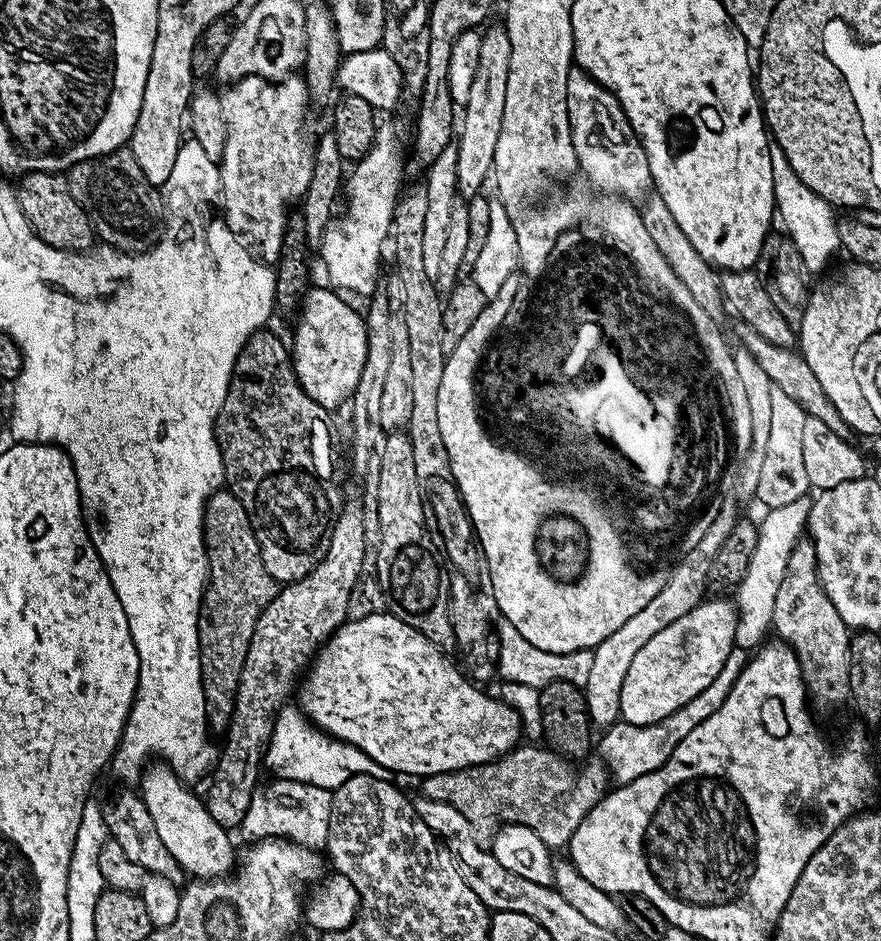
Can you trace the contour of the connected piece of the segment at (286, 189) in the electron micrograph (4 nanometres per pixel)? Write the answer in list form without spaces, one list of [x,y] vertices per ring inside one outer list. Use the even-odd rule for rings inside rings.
[[[247,76],[225,88],[228,89],[219,93],[222,118],[226,118],[226,150],[218,161],[222,215],[228,228],[256,259],[275,265],[286,239],[288,207],[299,205],[310,186],[314,148],[311,143],[308,145],[308,136],[304,133],[310,105],[308,85],[300,78],[273,82],[260,76]]]

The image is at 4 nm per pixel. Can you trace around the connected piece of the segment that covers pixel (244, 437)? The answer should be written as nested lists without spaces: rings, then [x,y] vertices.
[[[268,331],[253,332],[244,341],[239,355],[240,368],[236,368],[236,384],[232,384],[232,396],[228,396],[228,404],[224,404],[224,416],[218,416],[220,420],[220,441],[216,444],[220,447],[227,491],[234,493],[238,502],[242,502],[242,506],[246,506],[246,514],[250,518],[252,529],[258,538],[258,546],[266,571],[270,573],[270,578],[274,578],[281,585],[292,585],[304,575],[310,574],[322,561],[326,550],[329,549],[331,536],[338,532],[338,525],[340,524],[342,495],[340,496],[340,488],[336,485],[336,476],[332,473],[332,432],[328,429],[329,413],[324,411],[318,402],[314,402],[314,399],[310,398],[310,395],[306,394],[306,391],[299,385],[295,370],[292,368],[292,353],[289,345],[285,342],[284,345],[274,333]]]

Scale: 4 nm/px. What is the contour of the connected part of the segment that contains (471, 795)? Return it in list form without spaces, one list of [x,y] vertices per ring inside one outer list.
[[[532,742],[526,744],[489,764],[423,777],[419,781],[419,791],[434,802],[454,806],[454,810],[470,822],[470,830],[474,830],[480,848],[491,849],[500,825],[521,824],[534,830],[548,849],[563,849],[574,830],[578,830],[580,823],[588,817],[588,811],[609,791],[608,769],[596,758],[577,767],[547,746],[535,748]]]

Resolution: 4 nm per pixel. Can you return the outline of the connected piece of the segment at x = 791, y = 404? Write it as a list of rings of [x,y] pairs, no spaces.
[[[770,390],[770,403],[774,411],[770,413],[770,438],[766,441],[766,458],[762,462],[762,478],[758,478],[757,501],[764,503],[765,509],[786,506],[797,498],[808,496],[810,485],[806,478],[806,466],[802,462],[802,422],[804,411],[794,398],[782,390]]]

